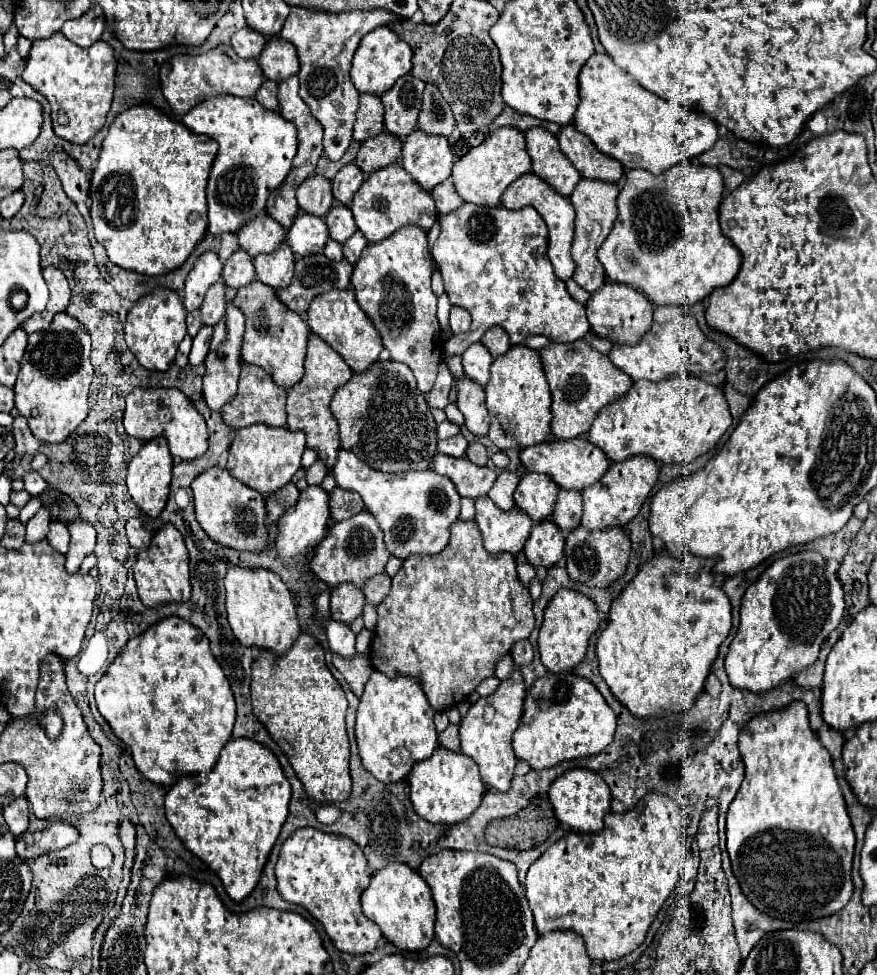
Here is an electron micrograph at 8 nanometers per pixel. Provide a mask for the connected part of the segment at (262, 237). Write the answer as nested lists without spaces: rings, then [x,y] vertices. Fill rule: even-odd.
[[[266,214],[250,220],[238,232],[238,242],[244,252],[256,258],[258,254],[274,252],[282,242],[286,242],[286,230]]]

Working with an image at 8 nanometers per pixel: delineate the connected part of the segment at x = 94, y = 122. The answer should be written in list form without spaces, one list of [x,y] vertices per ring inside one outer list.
[[[58,32],[46,40],[32,42],[32,50],[26,60],[22,78],[26,84],[30,84],[34,90],[38,90],[50,102],[54,134],[58,138],[64,138],[74,144],[86,144],[106,124],[106,114],[110,110],[112,94],[114,94],[114,72],[116,72],[116,58],[114,58],[114,50],[110,44],[98,40],[90,48],[80,48],[74,42],[70,42],[68,38],[64,38],[62,32]]]

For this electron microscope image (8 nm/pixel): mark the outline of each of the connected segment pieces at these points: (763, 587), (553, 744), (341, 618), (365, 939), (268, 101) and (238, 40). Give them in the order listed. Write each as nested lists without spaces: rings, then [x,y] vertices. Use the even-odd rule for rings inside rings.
[[[798,552],[778,558],[742,596],[740,626],[724,660],[730,682],[738,690],[766,692],[784,680],[794,678],[818,660],[820,646],[828,634],[842,622],[844,594],[836,574],[826,572],[826,560],[818,552]]]
[[[572,672],[556,674],[556,676],[546,674],[546,676],[538,678],[528,688],[522,708],[524,710],[522,710],[520,726],[516,728],[516,732],[512,736],[512,750],[514,750],[516,758],[524,760],[532,770],[544,770],[544,768],[552,768],[564,760],[586,758],[586,756],[598,754],[612,742],[614,730],[616,730],[614,712],[610,710],[610,706],[602,698],[602,694],[596,690],[596,686],[592,682],[588,682],[586,678],[574,676]]]
[[[342,584],[334,590],[330,590],[330,612],[332,618],[342,624],[352,624],[366,604],[364,592],[360,588],[354,588],[350,584]]]
[[[300,828],[282,844],[276,880],[282,898],[304,906],[324,926],[340,952],[372,954],[376,950],[382,932],[360,908],[360,896],[370,884],[370,872],[362,850],[354,842],[316,828]]]
[[[266,80],[266,82],[260,86],[260,90],[258,90],[258,94],[256,94],[256,100],[258,100],[264,108],[268,108],[268,110],[276,110],[276,108],[278,108],[276,94],[278,94],[278,84],[272,82],[272,80]]]
[[[248,26],[238,30],[232,36],[232,48],[236,50],[236,54],[240,58],[258,58],[260,52],[266,46],[266,38],[254,30],[250,30]]]

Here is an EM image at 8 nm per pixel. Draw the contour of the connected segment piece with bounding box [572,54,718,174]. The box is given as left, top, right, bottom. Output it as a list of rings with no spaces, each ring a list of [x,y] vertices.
[[[594,54],[588,58],[588,62],[582,66],[578,76],[578,90],[580,90],[580,104],[574,114],[574,128],[588,136],[592,144],[606,156],[618,158],[618,162],[630,170],[630,168],[642,168],[652,174],[660,174],[666,168],[686,162],[714,146],[718,140],[718,126],[708,114],[698,112],[684,112],[682,106],[670,104],[656,94],[650,94],[644,90],[638,82],[630,78],[622,68],[618,68],[608,54]]]

